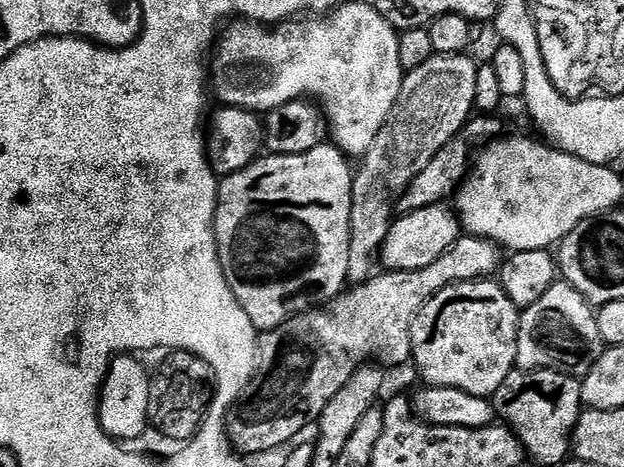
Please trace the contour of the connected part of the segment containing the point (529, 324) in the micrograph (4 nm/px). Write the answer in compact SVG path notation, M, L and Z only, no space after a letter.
M556 283L548 287L548 291L544 291L536 303L521 310L516 362L519 369L560 371L569 377L581 379L598 362L603 348L595 306L568 284Z

